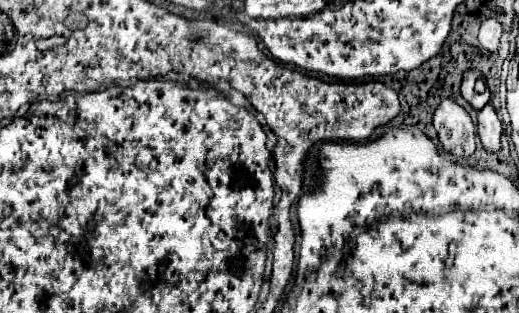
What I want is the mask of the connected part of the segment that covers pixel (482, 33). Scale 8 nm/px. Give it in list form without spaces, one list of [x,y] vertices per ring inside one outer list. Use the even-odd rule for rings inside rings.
[[[495,18],[483,20],[481,30],[479,30],[479,42],[481,42],[481,46],[485,50],[489,50],[489,52],[497,52],[497,48],[499,48],[497,42],[501,40],[501,32],[503,32],[503,28],[501,28],[499,20],[495,20]]]

